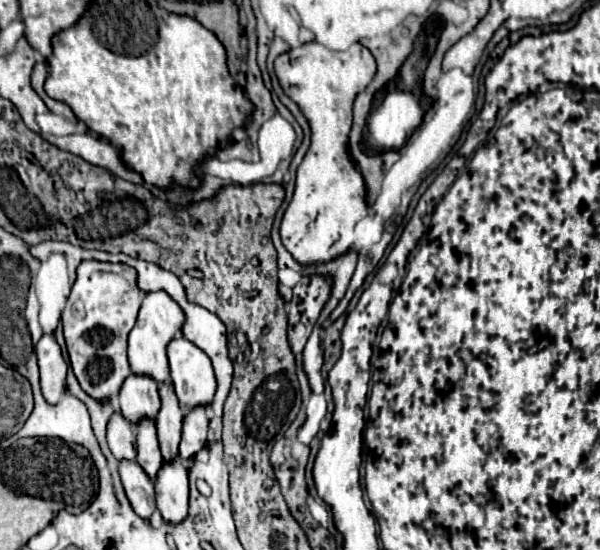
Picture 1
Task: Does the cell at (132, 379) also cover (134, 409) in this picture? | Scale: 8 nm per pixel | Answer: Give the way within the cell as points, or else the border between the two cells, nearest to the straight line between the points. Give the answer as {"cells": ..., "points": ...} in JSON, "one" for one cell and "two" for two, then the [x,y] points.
{"cells":"one","points":[[132,394]]}

